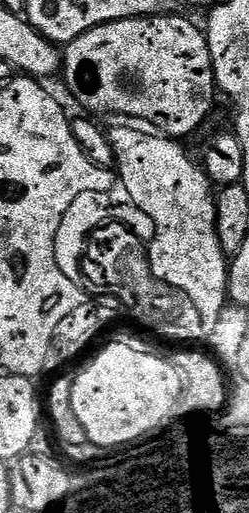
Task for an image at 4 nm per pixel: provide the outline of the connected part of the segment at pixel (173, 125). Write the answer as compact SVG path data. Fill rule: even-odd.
M177 16L129 17L126 21L112 21L95 26L64 46L65 85L70 95L85 108L82 110L86 114L102 113L105 117L132 119L137 123L150 121L154 130L164 131L177 139L185 139L188 133L195 132L204 123L205 116L213 109L215 94L209 39L187 18Z

